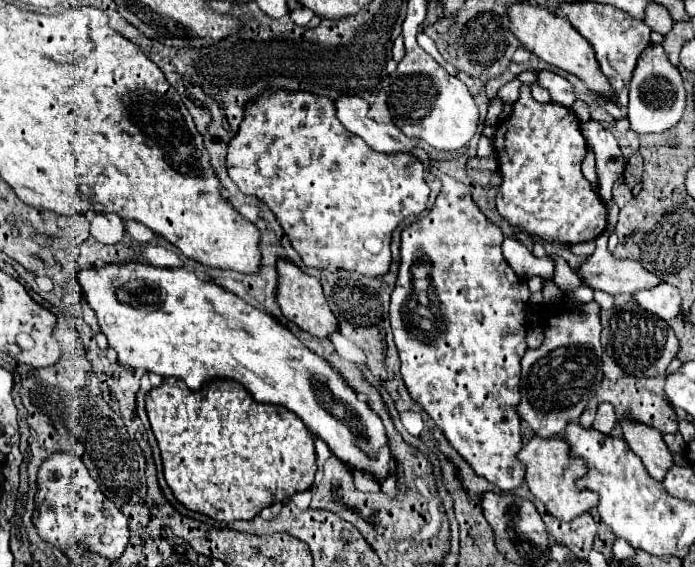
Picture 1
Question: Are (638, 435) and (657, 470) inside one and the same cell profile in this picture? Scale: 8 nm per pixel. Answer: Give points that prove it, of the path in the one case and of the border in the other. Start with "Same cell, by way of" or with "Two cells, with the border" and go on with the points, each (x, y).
Same cell, by way of (653, 450), (652, 470)

